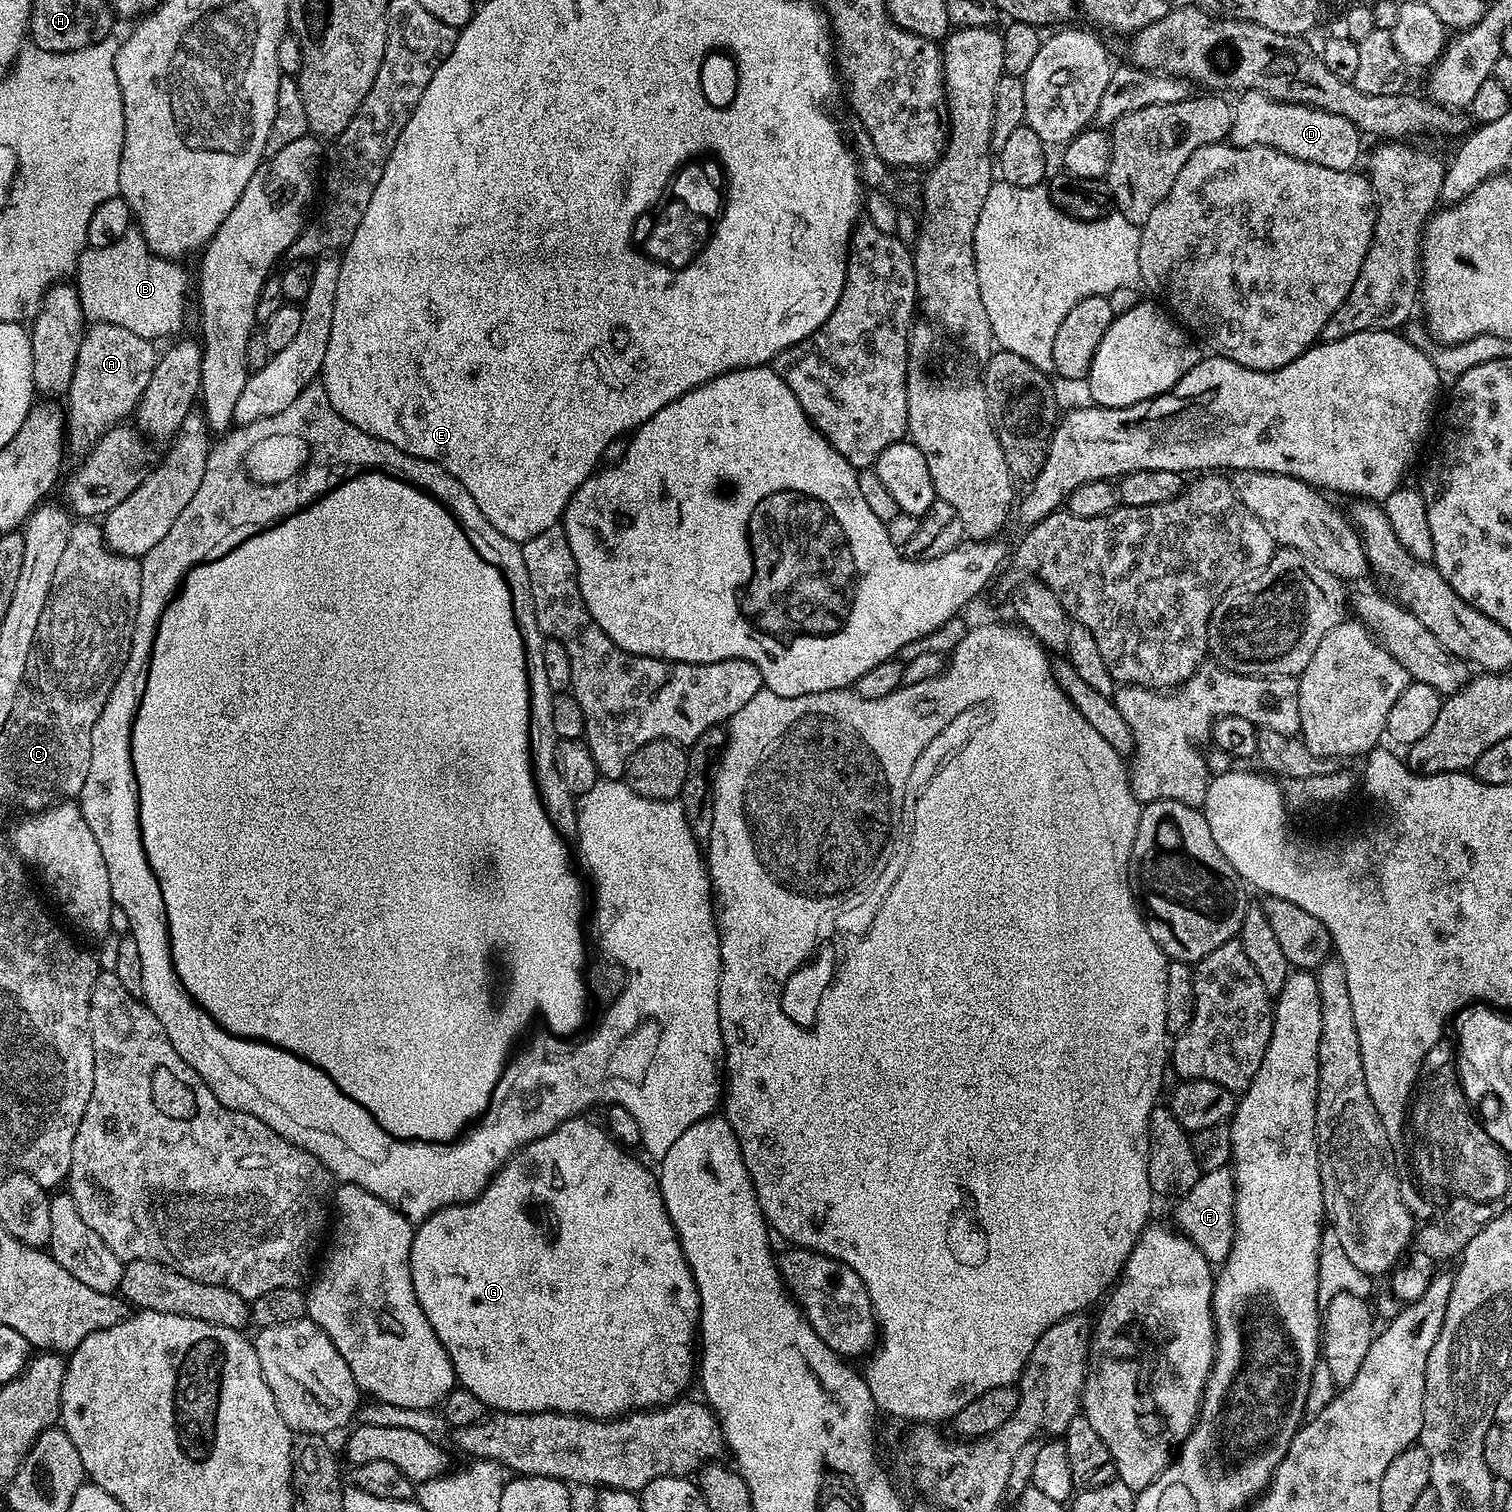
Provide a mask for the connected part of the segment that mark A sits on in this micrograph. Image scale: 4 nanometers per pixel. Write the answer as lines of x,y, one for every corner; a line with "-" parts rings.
93,323
78,346
74,378
66,393
66,448
69,453
85,454
110,429
123,425
140,404
158,359
158,348
123,326

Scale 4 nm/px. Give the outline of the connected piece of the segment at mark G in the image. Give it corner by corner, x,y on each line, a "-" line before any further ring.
577,1118
562,1122
550,1134
530,1142
525,1148
515,1152
503,1166
496,1171
495,1176
486,1187
484,1192
476,1200
471,1200
469,1204
451,1204
448,1208
439,1208
432,1216
419,1221
415,1225
412,1234
412,1249
410,1250
410,1274
414,1282
414,1294
418,1298
418,1306
422,1306
422,1314
430,1318
430,1326
434,1326
434,1334
438,1334
438,1342
446,1350
450,1362
454,1366
459,1387
470,1390
474,1398
478,1398
484,1403
485,1409
496,1412
570,1412
574,1416
592,1416
596,1420
611,1420
617,1416
623,1416
637,1410
647,1410
667,1406
681,1395
680,1392
688,1383
694,1380
694,1345
698,1340
698,1325
700,1322
700,1295
696,1289
696,1283
692,1277
690,1266
682,1254
680,1240
676,1236
674,1226
670,1222
670,1214
664,1205
664,1199
660,1193
660,1185
657,1177
640,1160
635,1160
632,1156
627,1156
625,1149
617,1144
603,1127
600,1128
588,1118

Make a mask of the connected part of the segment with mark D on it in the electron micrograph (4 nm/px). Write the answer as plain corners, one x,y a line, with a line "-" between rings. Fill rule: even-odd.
1247,91
1235,101
1232,109
1231,143
1237,148
1246,146
1270,146
1282,154
1290,154
1295,160
1314,162
1318,166
1326,166
1330,170
1351,172
1360,160
1360,139
1362,133
1345,116
1330,112
1327,108
1311,108
1308,104
1287,104
1281,100
1274,100
1265,96
1263,92

